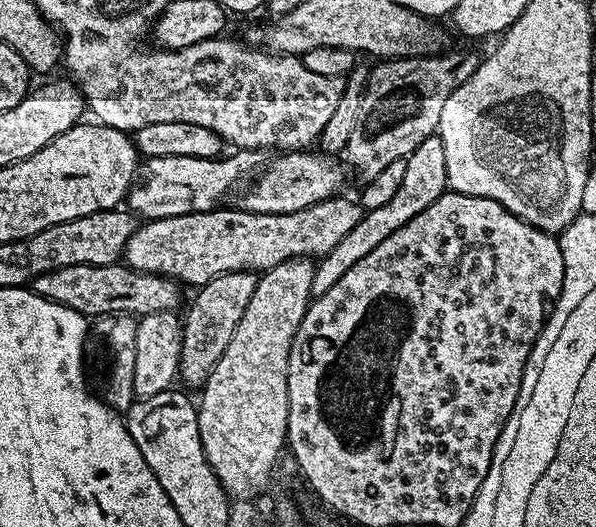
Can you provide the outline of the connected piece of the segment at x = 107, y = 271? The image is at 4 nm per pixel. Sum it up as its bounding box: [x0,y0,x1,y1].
[29,264,180,320]

